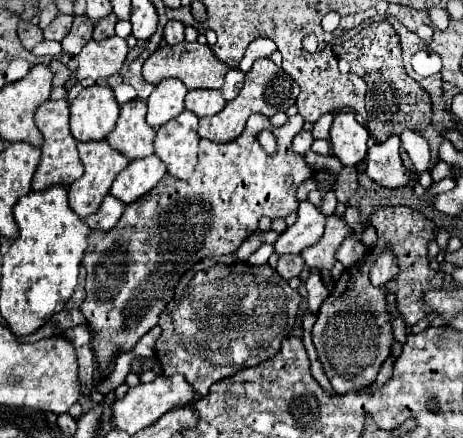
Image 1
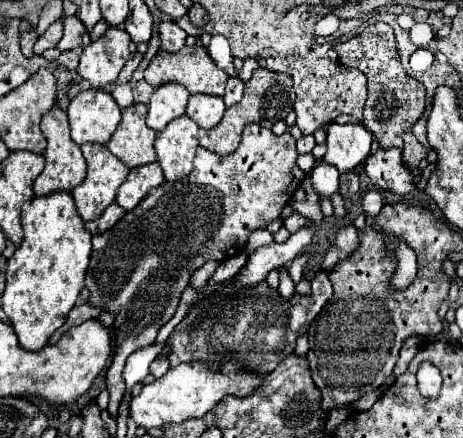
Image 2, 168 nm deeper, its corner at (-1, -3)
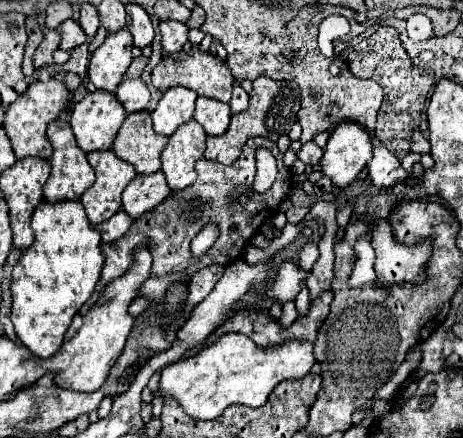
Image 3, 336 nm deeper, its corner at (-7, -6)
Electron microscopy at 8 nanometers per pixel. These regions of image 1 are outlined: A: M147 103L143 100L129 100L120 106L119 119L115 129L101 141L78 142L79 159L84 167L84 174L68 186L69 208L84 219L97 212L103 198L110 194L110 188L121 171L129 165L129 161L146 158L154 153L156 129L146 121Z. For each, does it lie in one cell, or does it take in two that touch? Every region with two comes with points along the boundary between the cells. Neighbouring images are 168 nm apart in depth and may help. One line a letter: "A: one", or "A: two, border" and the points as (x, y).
A: two, border (106, 139), (114, 149), (130, 160)

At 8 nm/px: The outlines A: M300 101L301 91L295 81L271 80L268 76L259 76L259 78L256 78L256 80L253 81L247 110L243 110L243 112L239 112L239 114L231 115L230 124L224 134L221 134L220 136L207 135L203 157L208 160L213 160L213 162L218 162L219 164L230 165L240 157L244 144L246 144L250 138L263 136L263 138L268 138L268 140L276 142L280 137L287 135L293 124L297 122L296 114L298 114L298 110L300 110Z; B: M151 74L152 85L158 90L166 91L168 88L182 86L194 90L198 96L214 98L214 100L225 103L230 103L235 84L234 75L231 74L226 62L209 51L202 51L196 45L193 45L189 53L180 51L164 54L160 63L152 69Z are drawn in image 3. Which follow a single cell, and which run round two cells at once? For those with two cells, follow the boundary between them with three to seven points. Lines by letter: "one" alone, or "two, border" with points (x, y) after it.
A: one
B: one

